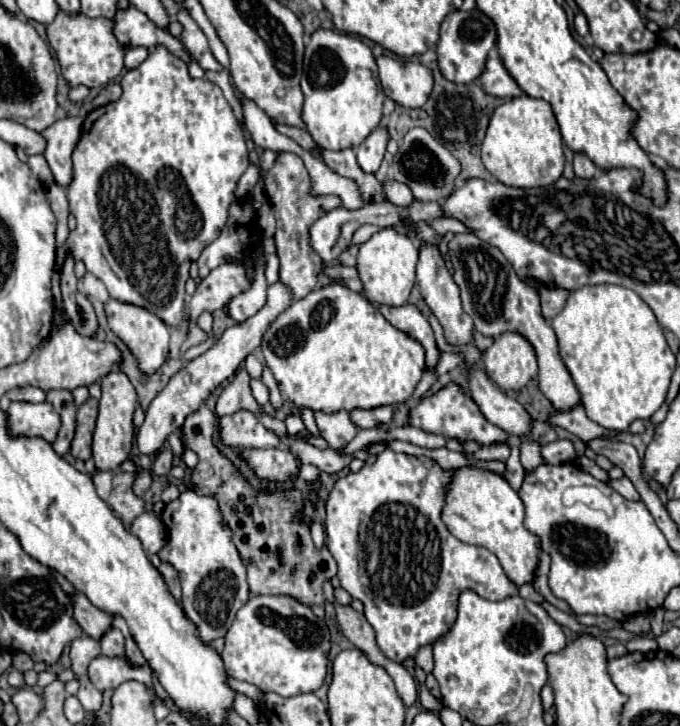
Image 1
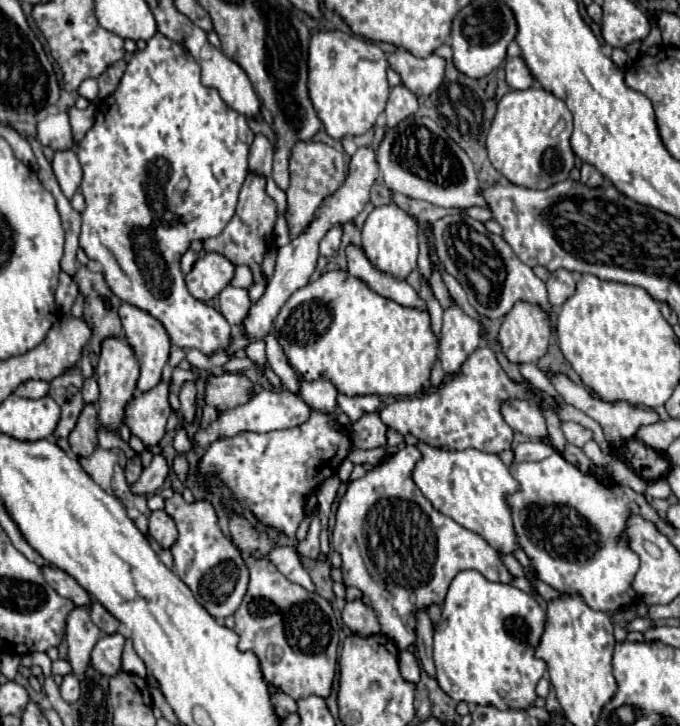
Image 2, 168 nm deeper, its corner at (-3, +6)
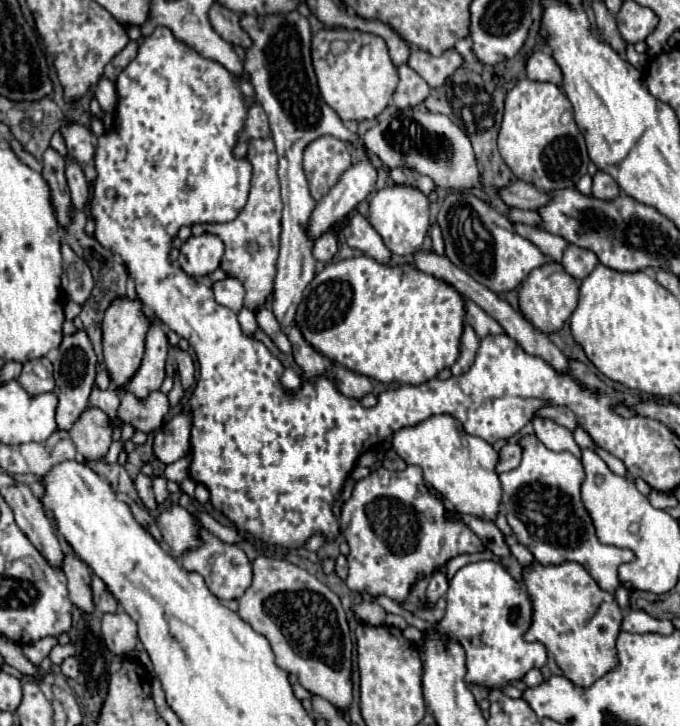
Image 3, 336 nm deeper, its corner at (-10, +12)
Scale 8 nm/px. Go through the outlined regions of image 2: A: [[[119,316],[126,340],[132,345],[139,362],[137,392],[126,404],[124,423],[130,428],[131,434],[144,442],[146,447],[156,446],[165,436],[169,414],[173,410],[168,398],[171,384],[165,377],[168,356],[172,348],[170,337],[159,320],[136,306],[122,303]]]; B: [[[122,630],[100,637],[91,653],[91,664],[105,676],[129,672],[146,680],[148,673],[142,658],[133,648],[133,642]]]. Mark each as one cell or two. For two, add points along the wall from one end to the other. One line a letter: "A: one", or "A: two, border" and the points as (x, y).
A: two, border (164, 376), (154, 387), (147, 391), (137, 392)
B: two, border (126, 636), (120, 659), (122, 670)

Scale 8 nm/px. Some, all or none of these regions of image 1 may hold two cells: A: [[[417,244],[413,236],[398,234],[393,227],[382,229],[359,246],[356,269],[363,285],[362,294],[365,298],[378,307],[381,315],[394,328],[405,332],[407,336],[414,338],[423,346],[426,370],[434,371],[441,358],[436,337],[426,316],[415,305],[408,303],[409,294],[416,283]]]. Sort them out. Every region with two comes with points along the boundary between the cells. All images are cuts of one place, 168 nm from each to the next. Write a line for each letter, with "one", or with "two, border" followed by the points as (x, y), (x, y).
A: two, border (408, 303), (397, 306), (380, 305), (378, 307)

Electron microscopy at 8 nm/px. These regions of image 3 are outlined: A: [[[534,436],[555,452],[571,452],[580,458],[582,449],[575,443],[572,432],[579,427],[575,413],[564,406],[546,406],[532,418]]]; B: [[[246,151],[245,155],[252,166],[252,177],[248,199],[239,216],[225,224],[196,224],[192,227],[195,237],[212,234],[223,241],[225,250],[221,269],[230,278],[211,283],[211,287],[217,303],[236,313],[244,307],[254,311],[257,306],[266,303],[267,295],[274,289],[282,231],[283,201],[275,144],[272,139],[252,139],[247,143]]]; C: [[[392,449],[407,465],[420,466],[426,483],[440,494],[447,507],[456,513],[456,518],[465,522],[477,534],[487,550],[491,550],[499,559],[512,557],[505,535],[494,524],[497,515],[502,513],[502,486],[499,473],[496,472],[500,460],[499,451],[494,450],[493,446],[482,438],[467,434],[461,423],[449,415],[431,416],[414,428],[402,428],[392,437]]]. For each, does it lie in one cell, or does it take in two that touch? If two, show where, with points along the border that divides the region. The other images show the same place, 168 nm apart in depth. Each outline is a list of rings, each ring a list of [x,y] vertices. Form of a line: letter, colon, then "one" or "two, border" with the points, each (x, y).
A: two, border (536, 415), (551, 418), (571, 432)
B: two, border (230, 276), (236, 277), (244, 287), (243, 303), (245, 306)
C: two, border (456, 513), (468, 514), (494, 522)

